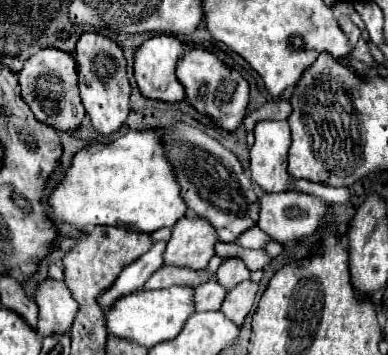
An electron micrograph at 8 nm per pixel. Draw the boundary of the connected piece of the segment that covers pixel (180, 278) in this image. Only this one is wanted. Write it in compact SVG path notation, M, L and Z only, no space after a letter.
M162 266L158 268L148 282L144 284L146 290L156 288L170 288L170 286L188 286L196 288L198 284L204 284L208 278L206 270L192 270L192 268L174 268L174 266Z

